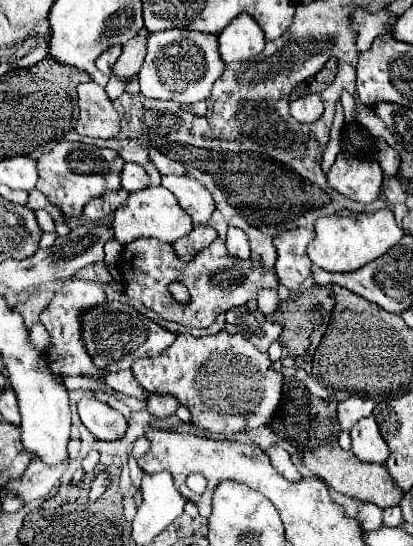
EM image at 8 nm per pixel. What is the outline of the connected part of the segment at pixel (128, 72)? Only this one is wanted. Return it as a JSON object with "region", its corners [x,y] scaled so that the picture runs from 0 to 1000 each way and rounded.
{"region":[[[346,51],[322,73],[298,81],[298,95],[274,121],[278,143],[308,147],[312,139],[327,139],[337,132],[346,106],[351,106],[351,95],[356,95],[356,66],[361,66],[361,59]]]}

